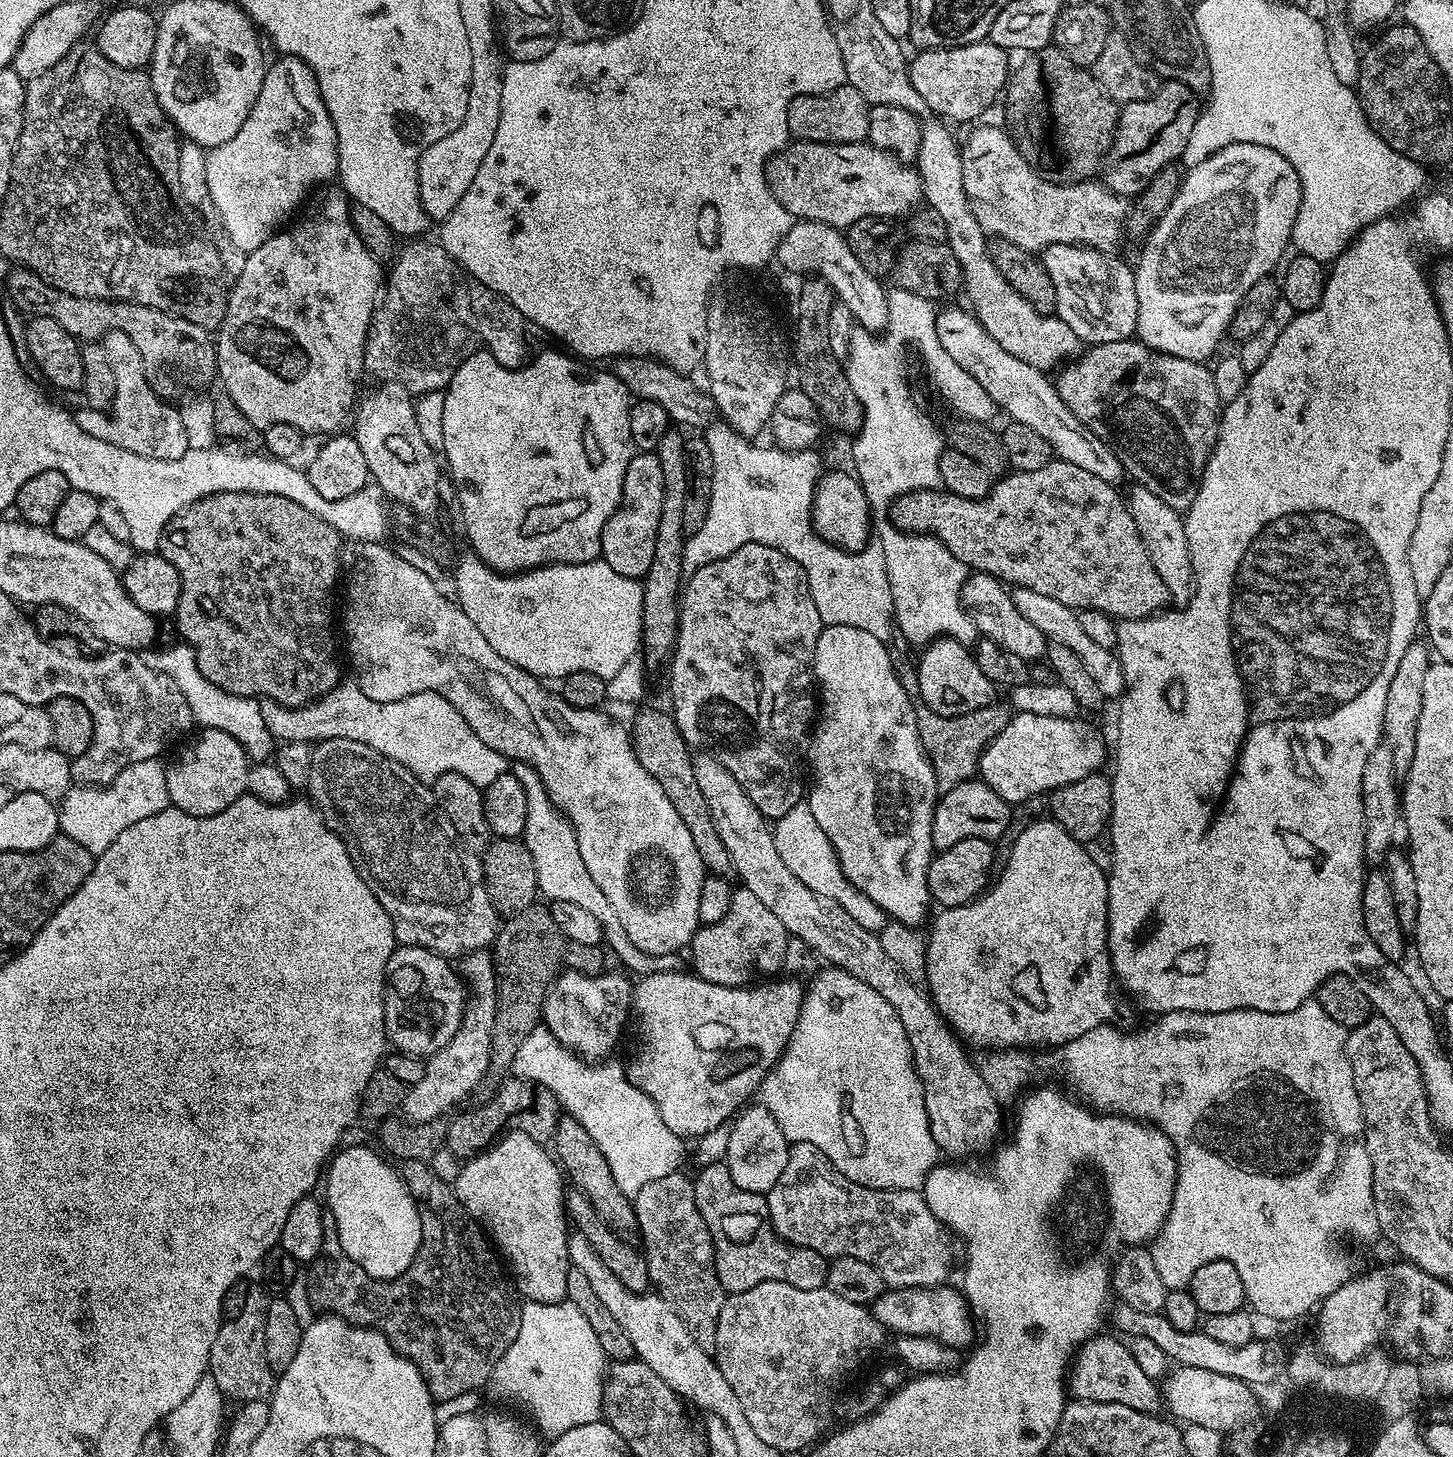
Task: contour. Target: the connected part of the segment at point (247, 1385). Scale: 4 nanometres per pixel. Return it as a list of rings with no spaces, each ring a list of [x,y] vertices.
[[[260,1288],[247,1289],[242,1314],[224,1320],[214,1338],[214,1346],[210,1346],[208,1372],[229,1401],[268,1400],[274,1391],[274,1374],[270,1362],[266,1362],[266,1310],[270,1296]]]

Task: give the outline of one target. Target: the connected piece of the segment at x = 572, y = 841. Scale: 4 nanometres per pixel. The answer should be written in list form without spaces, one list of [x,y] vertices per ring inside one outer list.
[[[513,763],[510,770],[522,782],[522,790],[526,790],[526,826],[522,837],[526,850],[530,850],[530,858],[534,858],[534,874],[538,874],[538,892],[545,901],[571,902],[598,918],[604,935],[603,943],[612,947],[612,952],[629,968],[629,973],[637,972],[637,977],[653,976],[659,972],[683,972],[686,960],[680,952],[670,954],[646,954],[630,942],[618,914],[614,914],[614,906],[594,886],[594,878],[586,871],[582,862],[582,854],[578,854],[578,838],[572,829],[572,823],[554,806],[554,802],[546,794],[542,786],[542,778],[528,764]]]

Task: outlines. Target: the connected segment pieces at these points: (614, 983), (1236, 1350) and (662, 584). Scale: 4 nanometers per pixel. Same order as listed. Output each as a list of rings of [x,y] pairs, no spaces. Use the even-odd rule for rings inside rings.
[[[611,970],[598,976],[561,971],[548,985],[548,993],[544,996],[543,1027],[554,1034],[559,1044],[585,1061],[600,1062],[611,1057],[608,1055],[615,1050],[624,1032],[624,1023],[630,1020],[632,1012],[634,984],[624,976]]]
[[[1117,1303],[1110,1312],[1110,1324],[1117,1328],[1117,1333],[1128,1338],[1154,1342],[1168,1355],[1173,1365],[1194,1370],[1211,1370],[1214,1374],[1226,1374],[1226,1378],[1238,1378],[1249,1386],[1260,1385],[1274,1380],[1283,1372],[1286,1351],[1279,1339],[1257,1340],[1253,1338],[1246,1346],[1225,1346],[1222,1342],[1210,1338],[1202,1330],[1177,1330],[1163,1314],[1134,1310],[1134,1306]],[[1120,1331],[1120,1332],[1119,1332]],[[1128,1335],[1128,1336],[1127,1336]]]
[[[670,430],[658,442],[656,455],[662,464],[665,479],[665,494],[662,497],[662,514],[658,521],[657,537],[654,545],[654,558],[650,568],[643,576],[645,597],[642,603],[643,651],[648,651],[652,660],[660,660],[676,647],[676,631],[680,621],[680,595],[682,592],[682,558],[686,533],[682,526],[682,505],[686,503],[686,458],[684,457],[683,431]]]

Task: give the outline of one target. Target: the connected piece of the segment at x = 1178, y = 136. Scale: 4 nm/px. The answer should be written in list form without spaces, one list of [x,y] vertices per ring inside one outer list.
[[[1165,80],[1150,99],[1130,102],[1121,107],[1120,127],[1102,169],[1103,183],[1112,193],[1121,198],[1139,197],[1159,172],[1171,169],[1172,163],[1183,157],[1194,122],[1198,122],[1202,111],[1200,100],[1201,97],[1190,90],[1190,86]]]

